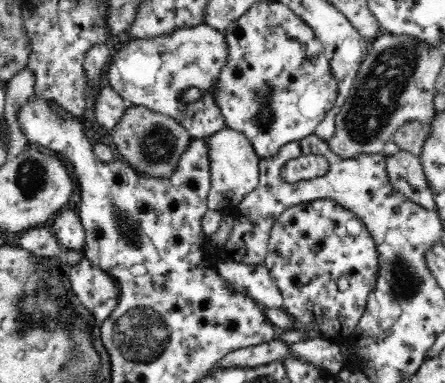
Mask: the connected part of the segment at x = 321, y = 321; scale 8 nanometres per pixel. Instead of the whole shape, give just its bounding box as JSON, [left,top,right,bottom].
[263,199,379,340]

